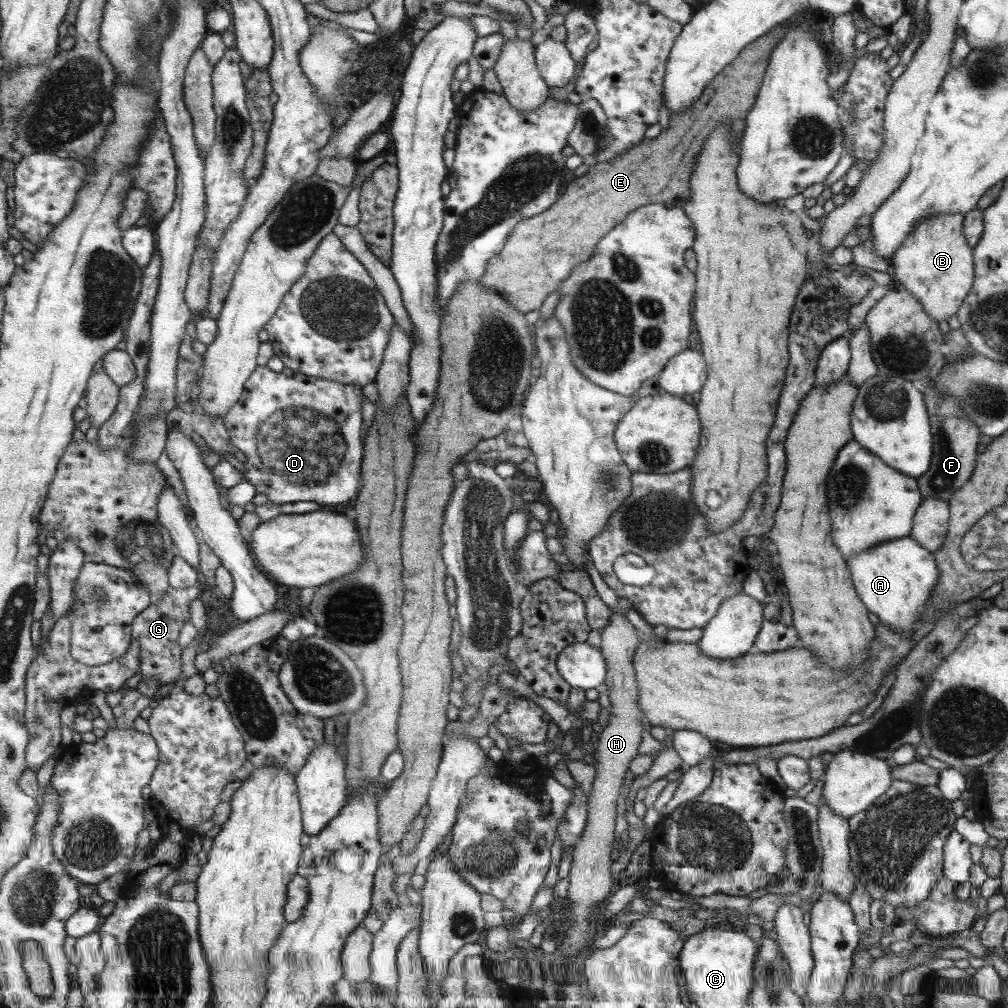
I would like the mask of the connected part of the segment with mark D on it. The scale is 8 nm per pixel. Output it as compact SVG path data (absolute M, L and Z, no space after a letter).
M264 366L249 375L240 399L229 409L225 424L229 442L244 456L243 482L276 505L310 502L339 505L355 496L361 466L361 390L358 384L339 384L295 373L285 376Z

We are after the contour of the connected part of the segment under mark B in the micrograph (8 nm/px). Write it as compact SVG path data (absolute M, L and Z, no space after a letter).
M961 214L933 215L916 225L913 233L889 260L893 280L903 284L920 301L924 312L937 323L949 320L959 310L964 296L972 288L972 246L967 243L963 232L964 216Z

